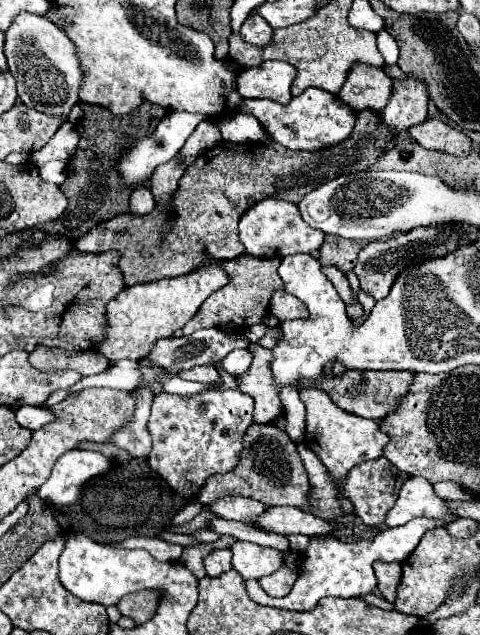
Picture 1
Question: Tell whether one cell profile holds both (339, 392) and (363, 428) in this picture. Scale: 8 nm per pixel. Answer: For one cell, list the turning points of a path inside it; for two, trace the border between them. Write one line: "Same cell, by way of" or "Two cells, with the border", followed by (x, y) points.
Two cells, with the border (301, 389), (305, 387), (318, 387), (326, 391), (329, 397), (336, 403), (336, 406), (344, 409), (347, 413), (354, 413), (359, 417), (375, 421)

